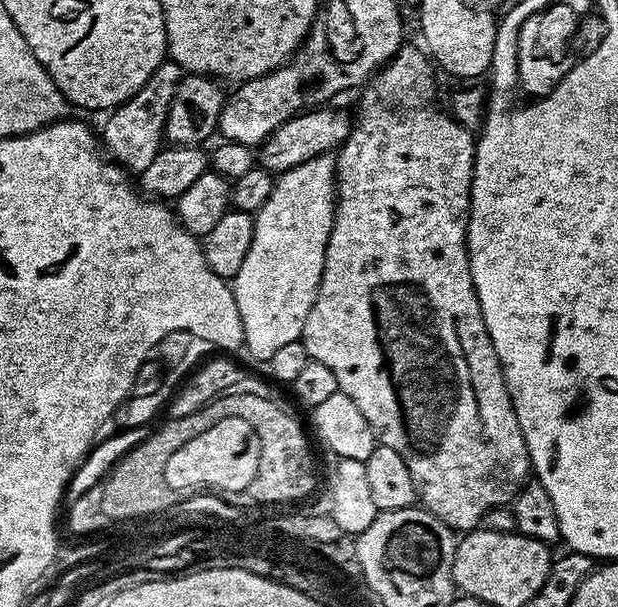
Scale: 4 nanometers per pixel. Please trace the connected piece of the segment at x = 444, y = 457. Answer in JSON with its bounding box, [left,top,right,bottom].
[300,45,531,533]

